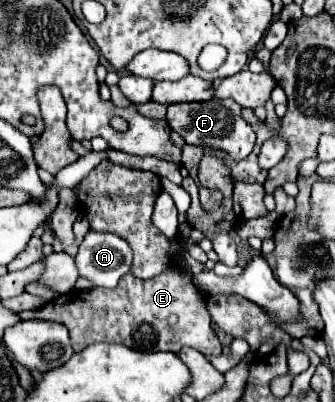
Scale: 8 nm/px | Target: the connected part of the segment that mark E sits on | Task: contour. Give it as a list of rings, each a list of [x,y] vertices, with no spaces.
[[[165,270],[151,280],[139,280],[125,274],[113,290],[71,290],[45,306],[19,314],[21,320],[41,318],[67,326],[75,352],[85,350],[95,342],[117,342],[139,352],[175,352],[183,346],[195,348],[201,354],[221,354],[219,338],[211,326],[211,318],[205,308],[205,296],[193,286],[191,280],[179,270]]]

